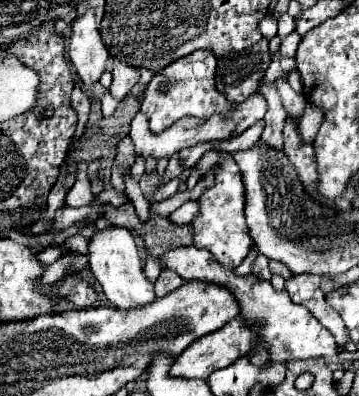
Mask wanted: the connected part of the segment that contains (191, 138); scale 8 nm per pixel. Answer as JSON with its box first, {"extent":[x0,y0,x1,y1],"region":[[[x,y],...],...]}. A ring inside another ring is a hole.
{"extent":[130,95,266,159],"region":[[[250,95],[246,101],[238,103],[230,115],[212,115],[210,119],[196,119],[196,117],[184,117],[180,121],[176,121],[172,127],[168,127],[164,133],[150,133],[148,127],[148,117],[144,113],[136,113],[136,117],[130,123],[130,137],[134,141],[134,147],[138,153],[142,153],[142,157],[150,157],[154,155],[156,159],[160,157],[172,157],[174,153],[178,153],[184,147],[192,147],[204,141],[214,141],[214,139],[228,139],[232,135],[240,135],[244,133],[248,127],[252,127],[254,123],[262,121],[266,113],[266,101],[260,95]]]}

